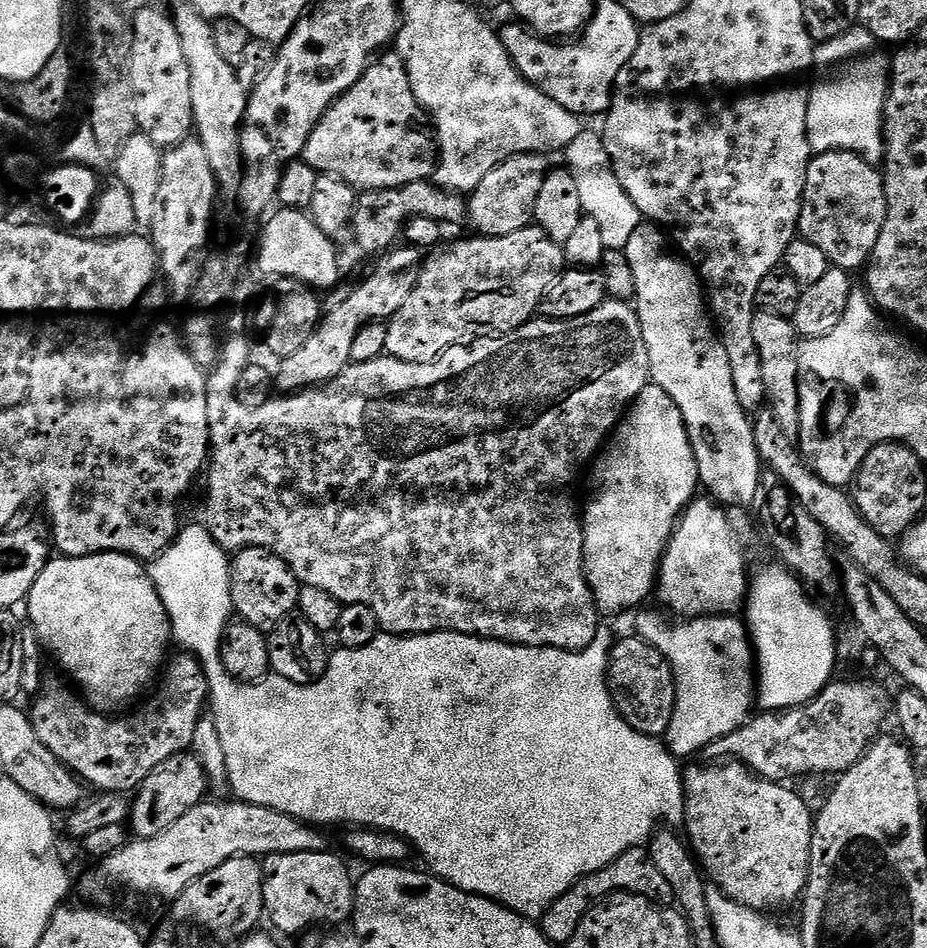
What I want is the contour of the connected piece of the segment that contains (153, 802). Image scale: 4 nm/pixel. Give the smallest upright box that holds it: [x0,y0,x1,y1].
[130,751,209,840]

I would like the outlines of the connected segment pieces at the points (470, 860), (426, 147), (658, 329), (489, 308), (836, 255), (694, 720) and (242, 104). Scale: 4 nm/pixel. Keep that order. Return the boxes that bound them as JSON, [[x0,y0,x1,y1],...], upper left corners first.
[[150,522,684,922],[302,54,438,190],[622,222,762,509],[384,226,566,364],[799,152,886,273],[636,612,754,745],[174,2,249,189]]

